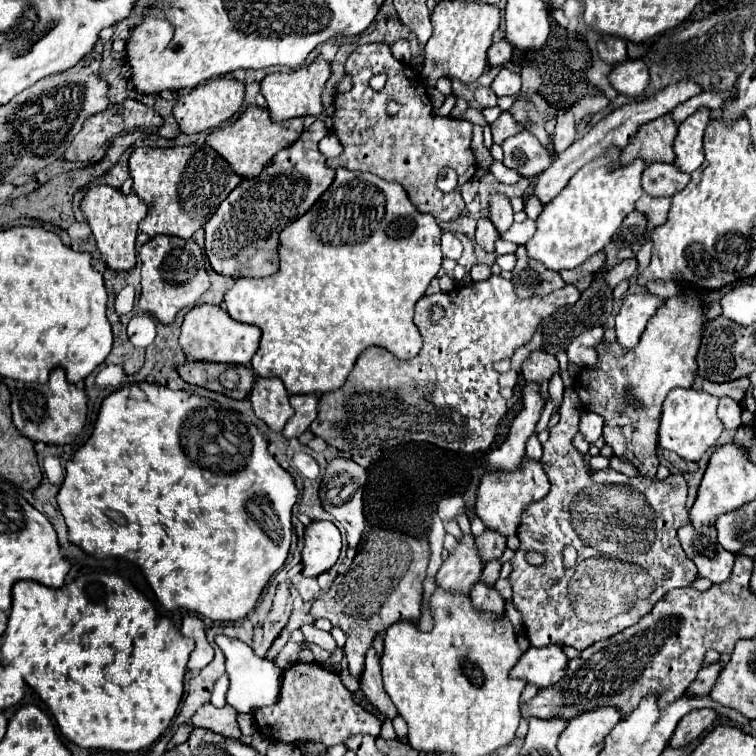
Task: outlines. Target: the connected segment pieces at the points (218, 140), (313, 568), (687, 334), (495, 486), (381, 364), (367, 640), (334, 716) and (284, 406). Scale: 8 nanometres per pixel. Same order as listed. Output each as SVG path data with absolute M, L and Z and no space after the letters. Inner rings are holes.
M247 106L247 110L225 128L217 128L211 134L207 134L207 144L215 148L233 168L239 176L257 176L269 164L269 160L281 150L293 144L297 136L303 132L303 118L293 118L285 122L273 122L269 120L269 112L259 106Z
M327 520L311 522L305 528L303 542L305 546L301 556L305 576L319 576L337 562L341 552L341 534L335 524Z
M683 286L681 296L671 296L661 302L635 348L627 350L619 342L599 342L595 346L597 362L581 368L575 376L577 382L573 390L583 408L605 418L605 442L613 448L615 456L633 462L643 476L655 476L659 466L655 448L665 396L677 386L691 388L695 382L695 358L701 344L701 332L701 300L691 288Z
M523 456L521 464L513 472L489 472L481 478L481 486L477 492L475 502L475 514L485 522L487 528L493 528L495 532L501 532L503 536L517 534L517 524L521 520L521 512L525 504L541 500L549 492L549 478L543 470L541 460L531 460L529 456Z
M491 276L489 280L485 280L485 282L469 282L469 284L465 284L465 286L455 286L451 292L447 292L447 294L443 294L443 292L439 292L439 294L433 294L433 296L423 296L423 298L419 298L419 302L417 302L417 306L415 306L415 326L419 328L419 332L421 332L421 336L423 336L423 348L421 348L421 352L413 358L413 360L397 360L391 352L387 352L385 348L381 348L381 346L371 346L371 348L367 348L365 352L361 352L359 354L359 358L357 358L357 362L355 362L355 366L353 366L353 370L351 370L351 374L349 374L349 378L347 378L347 382L339 388L339 390L333 390L333 392L327 392L327 394L323 394L321 398L319 398L319 414L317 414L317 418L313 420L313 424L309 426L311 428L311 432L315 434L315 436L319 436L319 438L323 438L329 446L333 446L333 448L337 448L337 450L341 450L341 452L349 452L349 454L365 454L365 450L369 450L369 448L379 448L379 450L383 450L383 448L393 448L393 446L397 446L397 444L401 444L401 442L413 442L413 440L417 440L417 442L429 442L429 444L437 444L439 448L453 448L453 452L485 452L485 450L489 450L489 446L491 446L491 442L493 442L493 438L495 438L495 432L497 432L497 424L499 424L499 420L505 416L505 412L507 412L507 406L505 406L505 398L499 394L499 372L493 368L493 362L497 362L497 360L503 360L503 358L511 358L513 356L513 352L519 348L519 346L525 346L529 340L531 340L531 336L535 334L535 330L537 330L537 326L541 324L541 320L545 318L545 316L549 316L549 314L553 314L557 308L561 308L561 306L567 306L567 304L575 304L577 302L577 298L579 298L579 290L573 286L573 284L569 284L569 286L565 286L565 288L561 288L561 290L555 290L555 292L551 292L551 294L547 294L547 296L531 296L531 298L519 298L517 294L515 294L515 286L513 286L513 282L509 282L509 280L505 280L503 276ZM433 306L439 306L441 310L443 310L443 318L441 320L437 320L437 322L433 322L431 320L431 308Z
M367 528L367 534L365 534L365 540L359 548L359 554L353 558L353 564L351 568L343 574L343 576L337 576L329 588L329 592L321 594L317 600L313 600L313 606L311 606L311 616L313 618L327 618L333 626L339 626L345 636L347 636L347 644L345 644L345 654L347 654L347 660L349 660L349 672L353 678L361 678L361 672L363 672L363 662L365 662L365 652L369 648L369 644L373 642L375 634L377 632L383 632L387 630L393 622L397 620L419 620L421 618L421 602L423 602L423 578L427 576L427 564L429 564L429 556L431 556L431 550L429 550L429 544L427 540L421 540L421 538L415 538L415 536L409 536L405 532L385 532L385 528Z
M295 664L283 674L281 700L273 706L259 708L255 712L255 722L261 734L271 740L281 740L287 744L297 742L323 742L325 746L343 744L345 738L355 734L379 736L381 722L375 714L365 710L355 696L341 684L339 676L319 664Z
M257 378L249 398L257 418L261 418L273 432L281 432L293 416L289 392L277 378Z

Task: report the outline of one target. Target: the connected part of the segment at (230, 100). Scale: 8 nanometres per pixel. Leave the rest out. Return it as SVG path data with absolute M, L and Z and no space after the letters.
M213 78L207 80L205 84L199 84L195 88L191 88L189 92L183 92L177 98L177 104L173 108L173 116L179 124L179 130L185 134L197 134L209 128L217 128L221 122L229 120L243 104L243 94L245 94L245 86L239 80L233 78Z

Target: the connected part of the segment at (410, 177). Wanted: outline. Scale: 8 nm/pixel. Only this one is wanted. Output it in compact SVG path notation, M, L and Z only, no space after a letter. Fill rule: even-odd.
M385 42L357 46L347 58L345 72L351 74L353 88L335 96L333 114L333 130L345 150L341 156L327 160L327 164L331 168L345 166L347 170L371 172L387 182L397 182L405 188L409 200L419 212L433 214L437 222L455 220L465 210L465 202L459 190L441 194L437 188L437 174L445 166L453 168L457 172L459 186L473 178L477 170L477 162L471 150L473 124L457 118L437 116L423 82L417 82L419 76L403 62L395 60L389 44ZM375 74L387 76L387 84L379 92L371 90L369 86L369 80ZM389 100L401 102L397 116L385 114Z

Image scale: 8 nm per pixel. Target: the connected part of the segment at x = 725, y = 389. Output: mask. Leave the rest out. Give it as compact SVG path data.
M741 378L741 380L733 380L733 382L725 382L725 384L715 384L715 382L709 382L709 380L703 380L701 382L701 388L713 396L729 396L733 400L743 400L747 390L751 386L751 380L749 378Z

